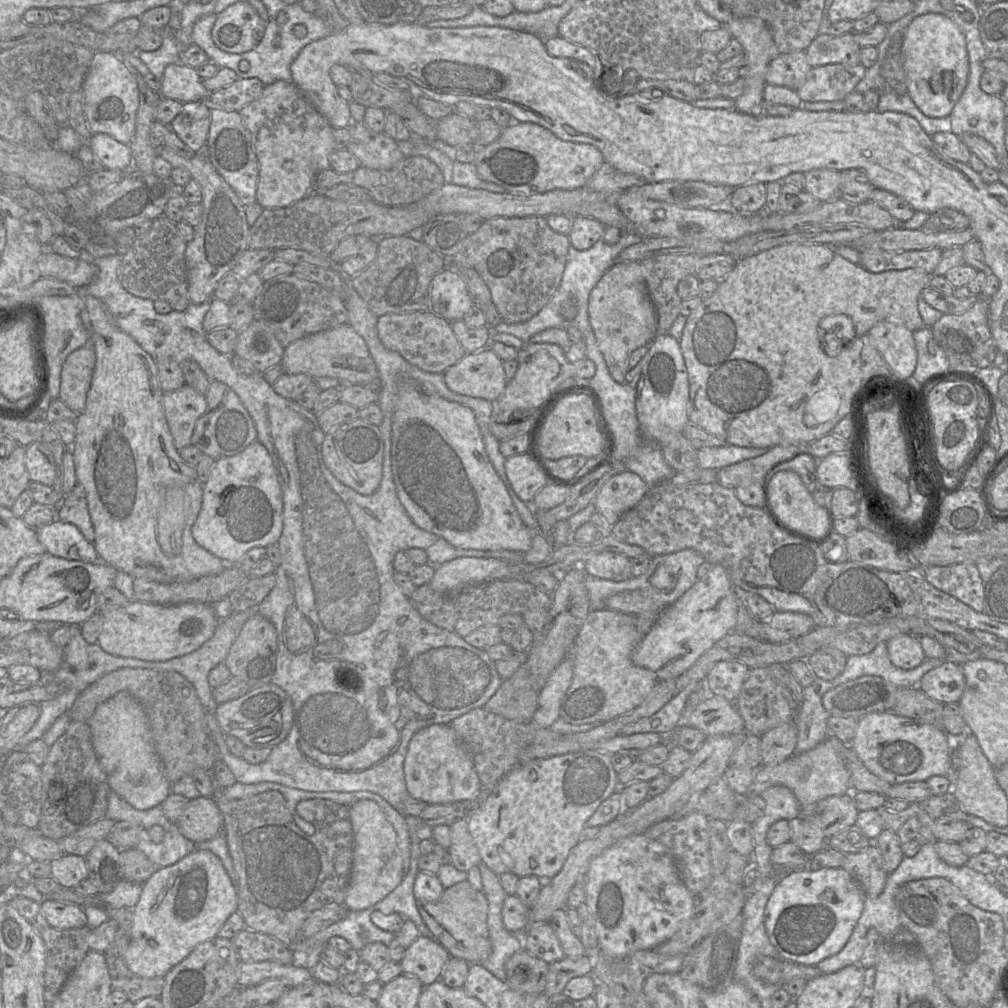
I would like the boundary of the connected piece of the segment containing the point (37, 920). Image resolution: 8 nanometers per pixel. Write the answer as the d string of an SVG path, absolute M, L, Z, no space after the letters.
M15 897L9 901L19 913L37 930L45 943L46 966L44 972L44 999L46 1003L53 1002L72 971L90 951L104 953L115 940L118 924L115 920L108 920L94 930L88 927L73 929L56 929L49 925L41 912L40 903L25 897Z

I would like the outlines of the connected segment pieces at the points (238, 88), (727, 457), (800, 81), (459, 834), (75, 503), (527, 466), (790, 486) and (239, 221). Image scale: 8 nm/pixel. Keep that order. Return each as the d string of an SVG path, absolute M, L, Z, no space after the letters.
M258 78L238 79L209 94L205 100L211 107L239 112L260 96L265 85Z
M734 445L707 447L697 450L698 466L702 470L723 467L763 455L768 449Z
M804 51L780 53L769 64L766 83L796 91L804 84L811 69Z
M457 819L450 827L448 851L451 864L460 871L469 871L482 863L479 850L469 832L466 819Z
M77 483L67 493L62 505L56 508L56 518L75 525L87 541L94 541L95 532L88 511L85 489L81 484Z
M527 454L506 458L505 471L513 491L526 504L531 504L536 493L551 483L544 471Z
M783 470L773 475L765 485L765 493L776 516L797 532L818 540L827 540L833 533L833 514L829 514L814 500L795 472Z
M167 147L158 149L158 156L162 157L173 167L187 170L192 179L201 187L203 209L201 220L194 227L193 240L187 243L185 260L188 270L188 295L192 305L209 302L218 282L229 272L249 249L250 226L247 223L245 207L238 195L225 179L216 171L205 147L196 152L192 158L183 158Z

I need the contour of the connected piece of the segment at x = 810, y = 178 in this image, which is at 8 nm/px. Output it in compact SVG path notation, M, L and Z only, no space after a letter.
M816 169L805 173L804 190L821 202L838 198L842 172L831 169Z

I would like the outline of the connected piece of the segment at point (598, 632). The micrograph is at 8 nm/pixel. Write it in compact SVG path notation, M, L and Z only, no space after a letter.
M614 609L591 610L570 649L573 678L560 705L561 719L574 725L605 723L641 705L657 678L631 660L640 640L634 615Z

